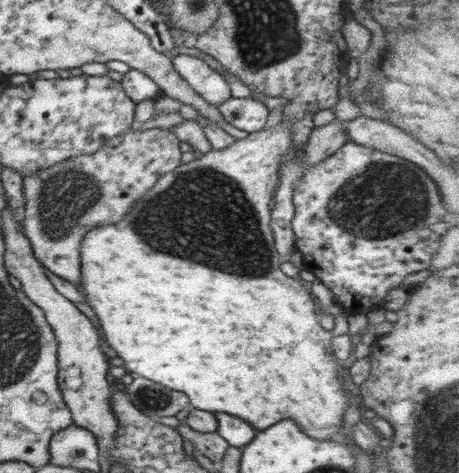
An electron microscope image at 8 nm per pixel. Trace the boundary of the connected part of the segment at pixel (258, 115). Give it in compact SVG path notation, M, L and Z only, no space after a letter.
M232 97L221 103L218 109L225 121L248 133L260 131L266 125L270 113L264 102L252 97Z

